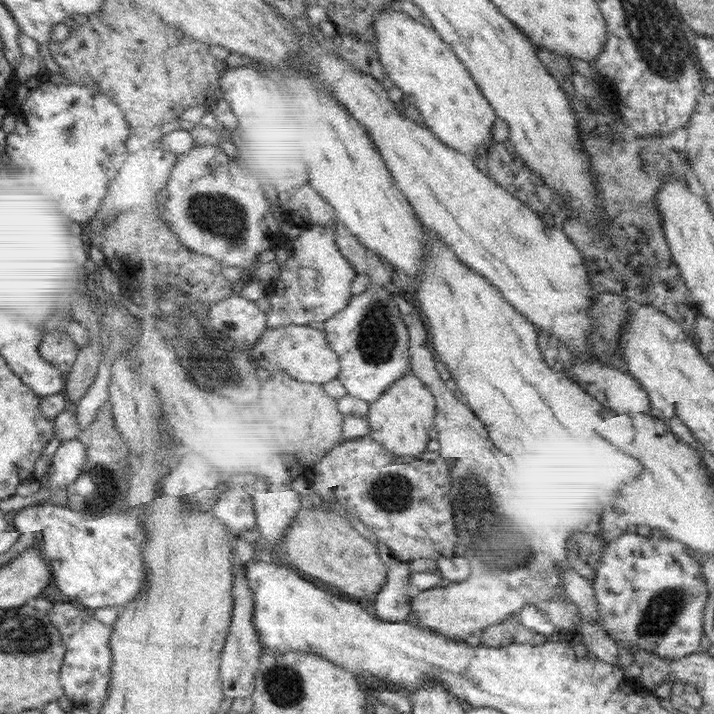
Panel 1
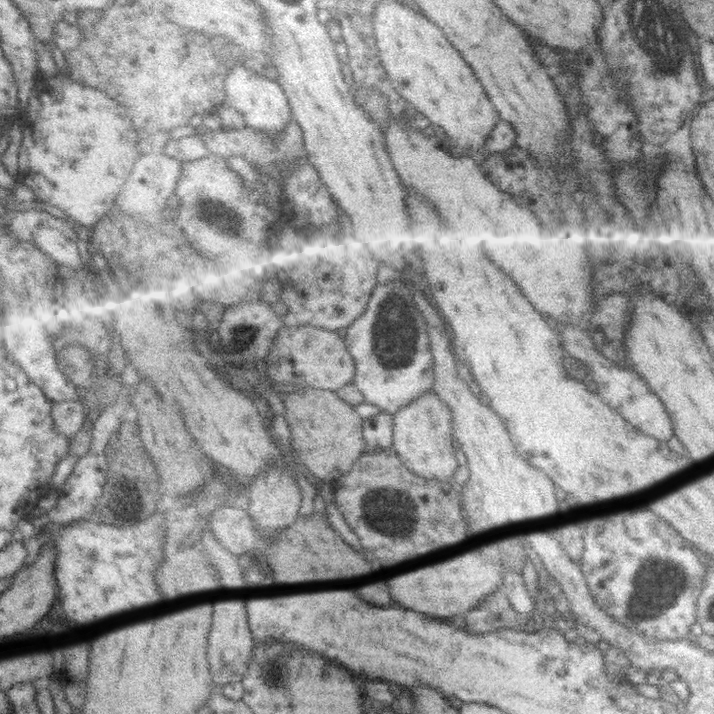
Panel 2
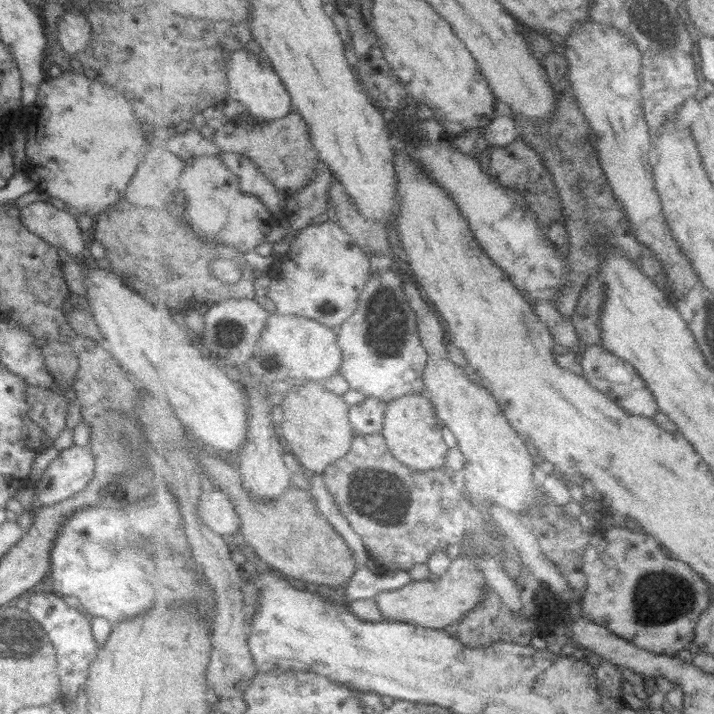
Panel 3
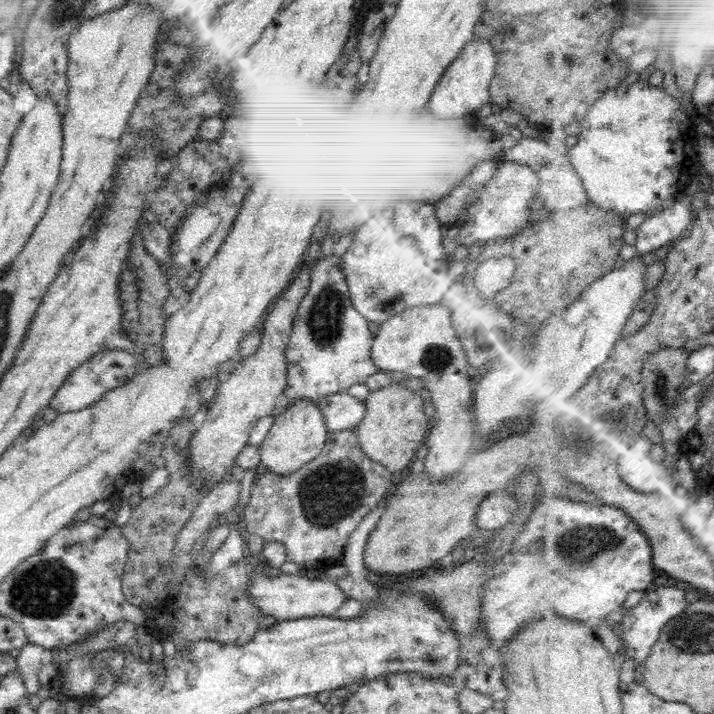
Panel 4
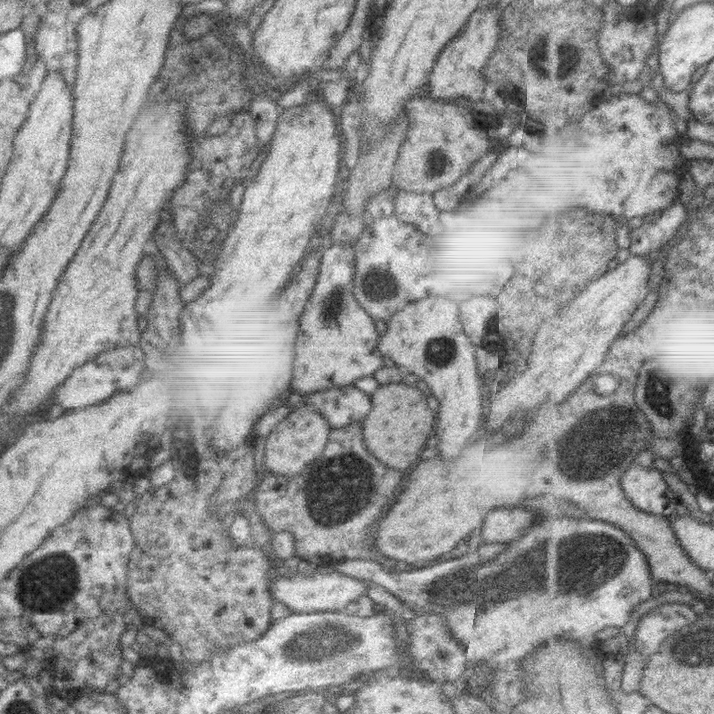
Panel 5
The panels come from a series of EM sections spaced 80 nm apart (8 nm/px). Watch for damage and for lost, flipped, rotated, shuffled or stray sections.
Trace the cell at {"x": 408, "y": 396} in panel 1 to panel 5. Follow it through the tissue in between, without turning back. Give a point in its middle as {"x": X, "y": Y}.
{"x": 297, "y": 440}

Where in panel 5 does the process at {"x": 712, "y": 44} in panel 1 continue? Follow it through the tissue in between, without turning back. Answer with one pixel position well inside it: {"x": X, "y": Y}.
{"x": 4, "y": 57}

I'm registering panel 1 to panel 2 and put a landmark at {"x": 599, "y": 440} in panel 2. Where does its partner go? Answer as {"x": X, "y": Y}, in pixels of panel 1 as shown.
{"x": 575, "y": 423}

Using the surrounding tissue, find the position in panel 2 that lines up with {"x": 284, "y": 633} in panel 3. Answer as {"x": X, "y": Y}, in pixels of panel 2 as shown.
{"x": 285, "y": 615}

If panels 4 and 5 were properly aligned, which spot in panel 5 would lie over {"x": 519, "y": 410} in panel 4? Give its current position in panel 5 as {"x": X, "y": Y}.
{"x": 522, "y": 424}

